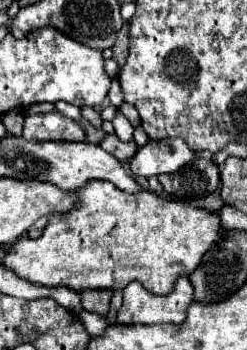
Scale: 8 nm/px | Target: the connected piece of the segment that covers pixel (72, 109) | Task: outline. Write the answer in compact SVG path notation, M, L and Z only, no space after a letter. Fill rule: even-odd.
M59 101L59 103L55 103L55 107L57 107L59 113L63 113L63 115L75 119L75 121L81 119L81 109L75 107L75 105L71 105L71 103L63 103L63 101Z

